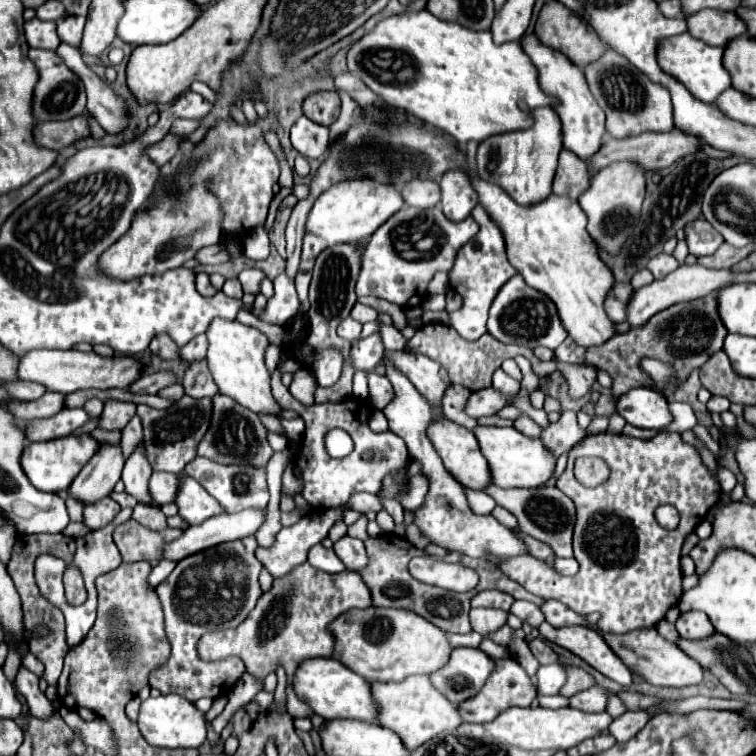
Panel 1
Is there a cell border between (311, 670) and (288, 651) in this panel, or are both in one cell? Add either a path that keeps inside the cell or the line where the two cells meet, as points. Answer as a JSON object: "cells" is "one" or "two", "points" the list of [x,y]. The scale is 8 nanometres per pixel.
{"cells":"two","points":[[315,715],[315,711],[311,706],[303,699],[300,699],[299,695],[295,692],[293,678],[303,662],[315,658],[334,657]]}

